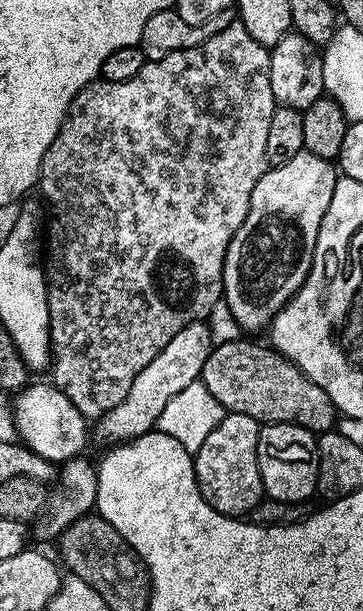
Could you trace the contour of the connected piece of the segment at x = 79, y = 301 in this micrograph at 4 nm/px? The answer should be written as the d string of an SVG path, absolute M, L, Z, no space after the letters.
M239 22L226 26L218 34L214 34L206 42L202 42L198 46L174 50L157 60L148 60L142 66L142 70L138 70L138 74L134 74L134 78L130 78L126 82L110 82L103 78L97 78L91 84L86 85L70 102L62 126L58 130L54 142L50 142L50 150L46 150L46 154L42 158L38 191L40 190L41 194L39 193L39 195L46 205L46 267L44 279L48 281L50 342L52 343L52 362L50 365L52 376L50 376L50 380L58 390L62 390L62 394L66 394L66 398L70 398L70 402L74 402L74 406L78 406L78 410L83 414L85 420L89 422L99 421L100 417L106 415L110 410L114 410L114 406L118 406L126 398L126 394L130 394L130 386L134 386L134 378L138 378L138 374L142 374L142 370L146 366L150 366L150 362L154 362L154 358L158 354L162 354L162 350L166 350L166 342L170 342L170 338L174 338L174 334L178 334L178 330L190 326L196 320L208 318L208 315L215 310L216 303L218 305L221 303L224 294L226 250L230 246L234 234L238 234L242 222L246 222L246 214L250 210L250 194L254 194L254 186L258 186L258 178L262 178L262 174L268 171L270 167L266 162L266 134L270 131L270 118L274 118L274 110L277 106L274 90L270 90L269 49L258 42L254 42L254 38L250 38L248 31Z

